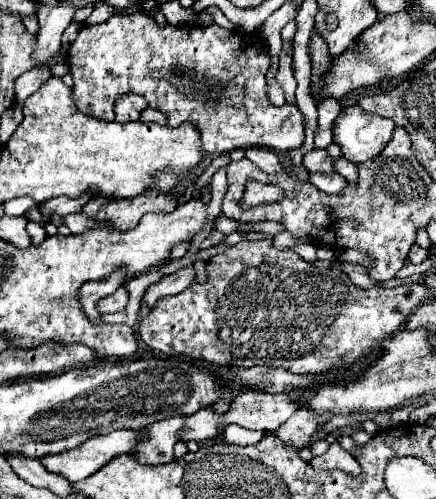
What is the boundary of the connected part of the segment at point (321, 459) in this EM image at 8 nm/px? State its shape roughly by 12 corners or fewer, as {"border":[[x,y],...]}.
{"border":[[338,442],[312,458],[316,470],[360,474],[358,462]]}

